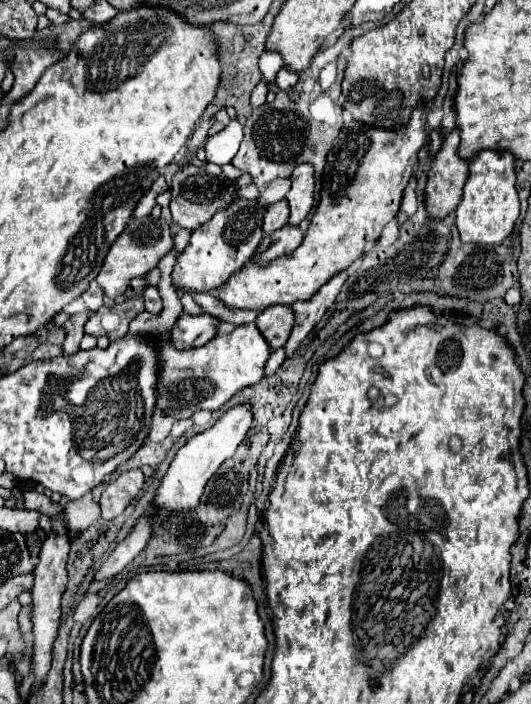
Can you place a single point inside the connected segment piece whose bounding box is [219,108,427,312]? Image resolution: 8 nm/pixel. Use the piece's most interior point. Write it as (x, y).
(367, 170)

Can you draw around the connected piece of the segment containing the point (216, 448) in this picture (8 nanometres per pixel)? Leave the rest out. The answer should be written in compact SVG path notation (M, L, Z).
M249 402L237 404L233 408L229 408L211 428L195 434L173 458L167 474L161 480L161 486L153 498L153 504L159 508L159 514L163 514L165 510L173 510L173 512L181 512L181 510L191 510L195 508L195 504L199 504L199 498L203 494L205 484L209 482L209 478L219 470L219 466L231 458L235 454L235 450L239 448L239 444L247 438L251 426L253 426L253 406Z

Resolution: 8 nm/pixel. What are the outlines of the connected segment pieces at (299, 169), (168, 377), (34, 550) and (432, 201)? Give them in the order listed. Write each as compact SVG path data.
M309 162L297 164L291 174L291 182L293 186L287 194L287 202L291 208L289 222L299 224L311 212L315 202L315 168Z
M169 252L159 262L159 270L161 270L159 292L165 302L163 310L159 314L151 314L147 310L141 312L131 322L129 334L151 338L153 346L157 350L159 380L157 380L155 410L165 412L167 416L171 416L175 420L187 420L199 410L219 410L237 390L259 382L263 378L263 366L265 366L271 350L253 322L235 326L235 330L231 334L227 334L227 336L219 334L201 348L177 350L171 340L171 332L175 328L177 318L183 314L183 306L171 284L171 272L173 272L175 260L177 260L175 252Z
M37 528L35 532L31 532L31 534L25 536L25 538L27 538L27 548L29 548L31 556L37 556L37 554L39 554L39 548L41 548L45 536L47 536L47 534L45 534L41 528Z
M449 132L443 138L439 152L433 158L433 166L429 170L429 180L425 188L425 206L431 218L449 216L463 194L463 186L467 182L469 160L459 160L459 132Z

